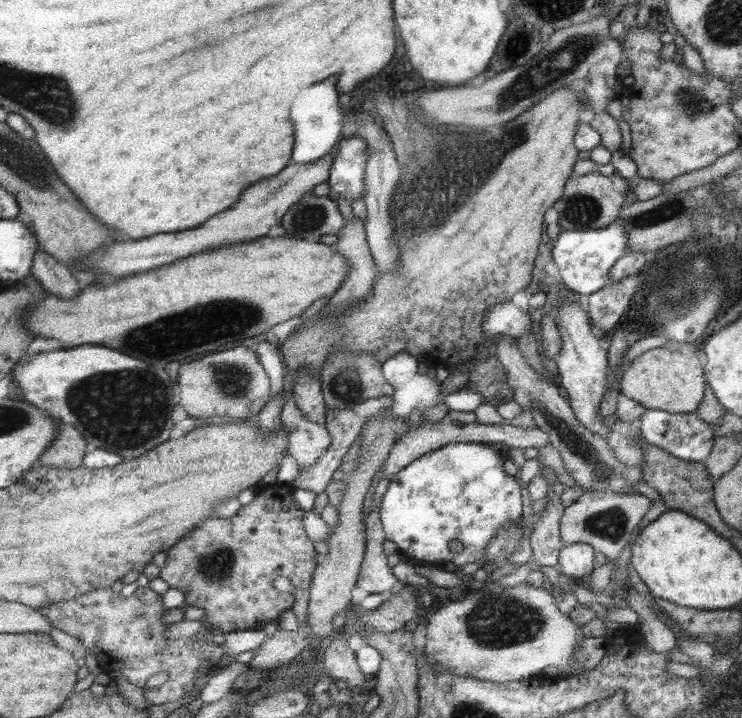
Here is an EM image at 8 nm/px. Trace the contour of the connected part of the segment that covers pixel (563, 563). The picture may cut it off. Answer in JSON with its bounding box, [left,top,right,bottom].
[558,542,593,583]

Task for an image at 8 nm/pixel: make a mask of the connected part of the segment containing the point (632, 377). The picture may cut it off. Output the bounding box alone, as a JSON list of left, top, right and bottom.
[619,347,703,414]

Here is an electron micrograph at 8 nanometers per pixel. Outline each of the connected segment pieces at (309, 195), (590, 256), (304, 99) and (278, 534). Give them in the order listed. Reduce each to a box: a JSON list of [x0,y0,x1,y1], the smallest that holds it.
[[280,190,345,242],[551,220,628,295],[289,79,343,164],[158,485,315,633]]

